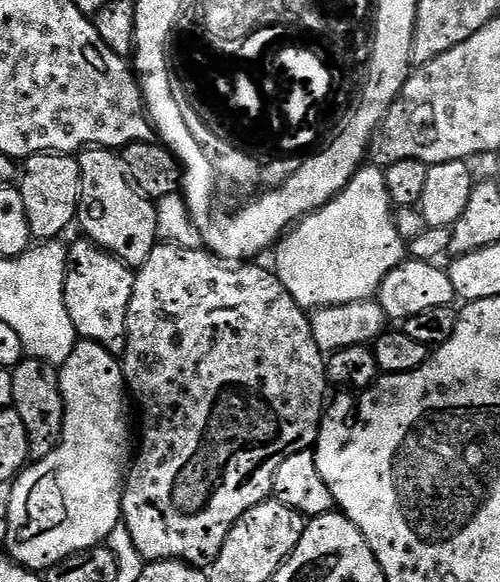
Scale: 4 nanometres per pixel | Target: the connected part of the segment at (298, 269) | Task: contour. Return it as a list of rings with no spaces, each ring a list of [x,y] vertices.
[[[371,168],[359,169],[340,194],[325,203],[322,208],[313,209],[307,217],[301,217],[291,232],[283,238],[282,243],[275,246],[276,278],[306,311],[329,309],[335,305],[375,298],[380,292],[380,284],[386,279],[386,275],[390,275],[394,267],[398,267],[406,260],[406,242],[401,239],[396,230],[394,206],[386,191],[384,169]]]

